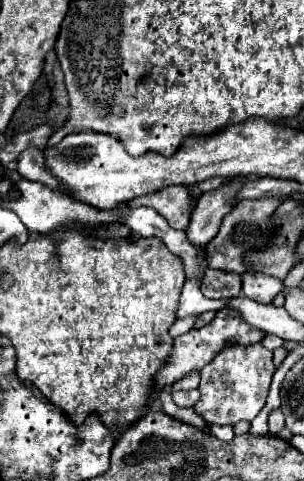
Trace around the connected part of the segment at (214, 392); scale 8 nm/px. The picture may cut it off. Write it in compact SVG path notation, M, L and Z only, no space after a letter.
M263 344L251 346L225 346L203 370L201 370L201 400L195 404L195 412L201 414L209 424L237 424L239 420L251 422L265 406L271 376L275 372L273 352Z

